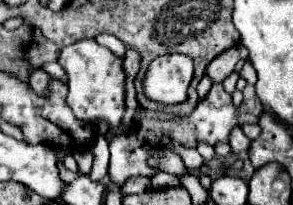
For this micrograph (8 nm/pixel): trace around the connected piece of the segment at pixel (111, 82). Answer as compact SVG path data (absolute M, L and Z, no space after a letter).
M89 38L65 46L59 52L57 62L67 72L69 80L67 104L71 106L75 116L89 124L95 120L103 120L107 122L109 132L119 128L125 114L125 80L127 80L123 70L123 56L115 56L109 48L103 48Z

